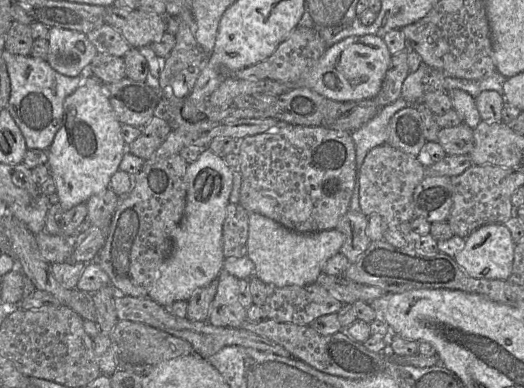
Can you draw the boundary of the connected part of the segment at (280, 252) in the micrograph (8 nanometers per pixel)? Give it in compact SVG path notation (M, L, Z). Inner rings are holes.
M249 213L247 253L254 263L254 276L267 285L306 286L316 282L325 262L339 253L344 235L337 229L312 233L290 230L259 213Z

